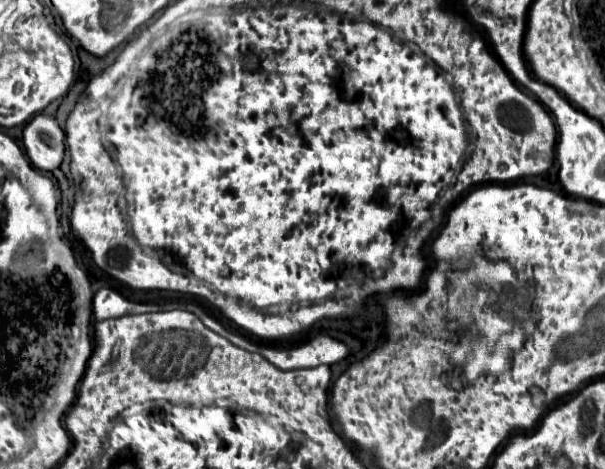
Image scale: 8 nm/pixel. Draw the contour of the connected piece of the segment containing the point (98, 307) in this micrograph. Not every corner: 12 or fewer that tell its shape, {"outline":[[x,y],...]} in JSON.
{"outline":[[99,289],[93,297],[97,321],[137,315],[141,303],[115,289]]}

